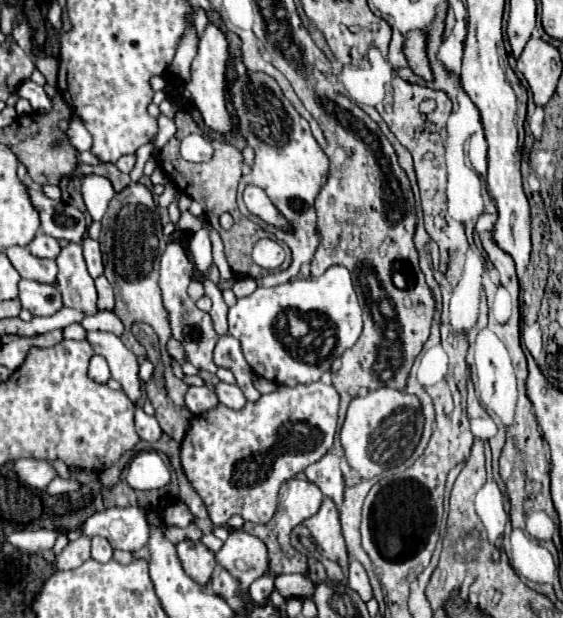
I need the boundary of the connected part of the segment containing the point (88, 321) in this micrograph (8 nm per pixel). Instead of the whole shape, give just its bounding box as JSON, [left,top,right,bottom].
[82,311,122,335]

